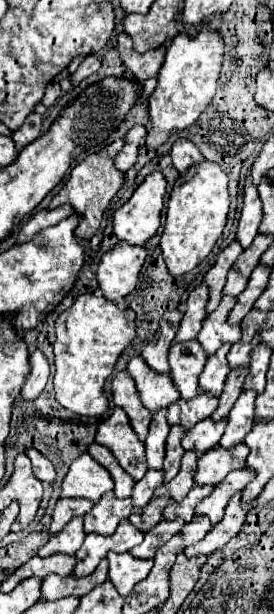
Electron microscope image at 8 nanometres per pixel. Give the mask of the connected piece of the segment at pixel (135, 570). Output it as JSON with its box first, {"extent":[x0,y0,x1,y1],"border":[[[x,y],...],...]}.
{"extent":[106,552,154,596],"border":[[[110,552],[106,558],[110,562],[108,580],[114,584],[114,588],[118,590],[120,596],[126,596],[136,582],[144,580],[154,564],[152,560],[138,560],[134,556],[130,556],[128,552],[126,554]]]}

